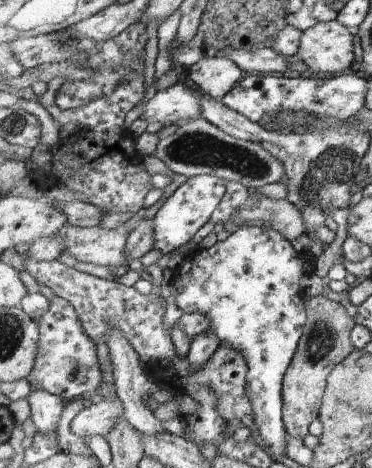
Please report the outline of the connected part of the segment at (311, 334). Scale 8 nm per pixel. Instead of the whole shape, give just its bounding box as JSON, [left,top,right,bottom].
[283,295,356,438]

